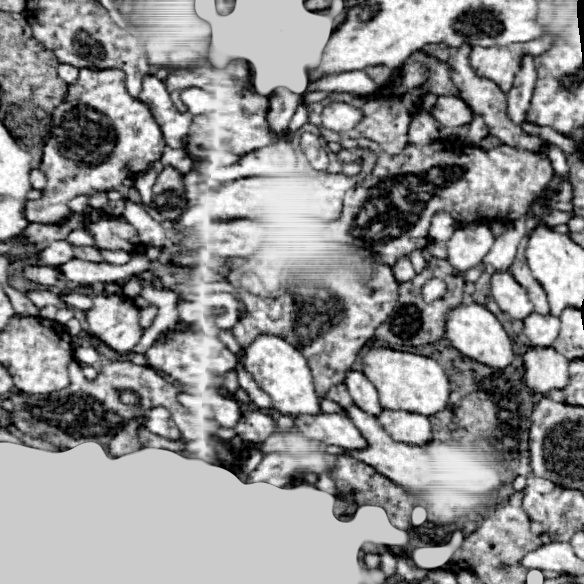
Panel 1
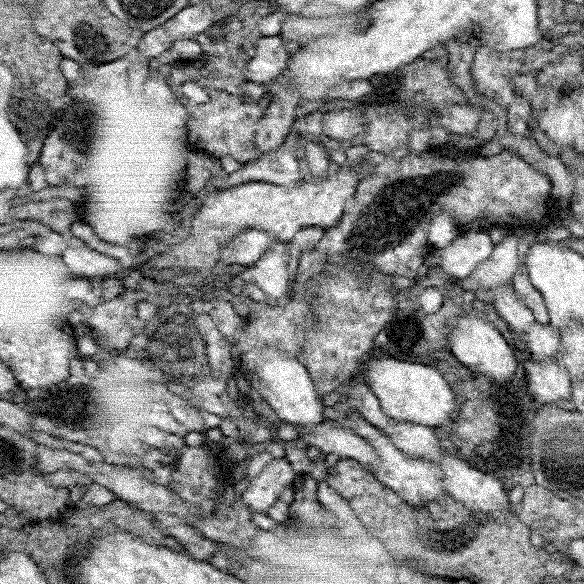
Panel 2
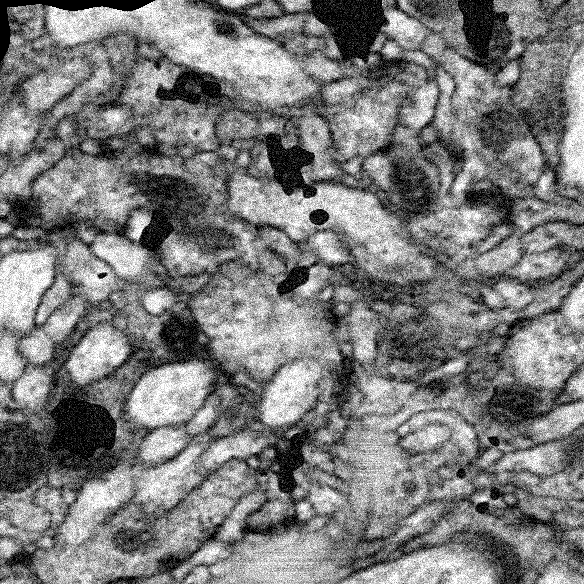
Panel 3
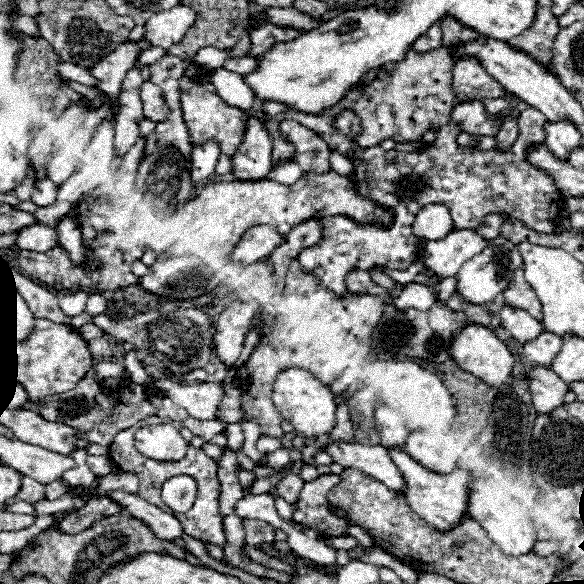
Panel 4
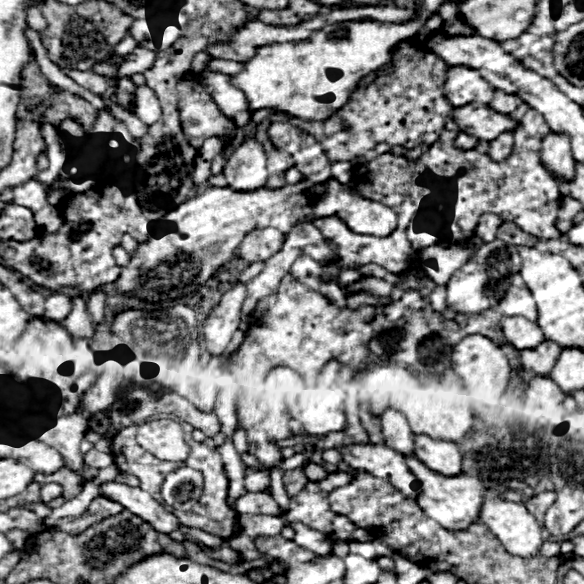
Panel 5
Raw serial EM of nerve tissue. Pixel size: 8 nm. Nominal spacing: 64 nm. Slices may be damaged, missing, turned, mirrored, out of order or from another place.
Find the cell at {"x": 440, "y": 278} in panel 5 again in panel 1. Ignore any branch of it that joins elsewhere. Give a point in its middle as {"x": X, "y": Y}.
{"x": 469, "y": 246}

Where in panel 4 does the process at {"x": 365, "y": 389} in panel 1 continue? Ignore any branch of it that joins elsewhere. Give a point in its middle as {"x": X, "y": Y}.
{"x": 393, "y": 434}

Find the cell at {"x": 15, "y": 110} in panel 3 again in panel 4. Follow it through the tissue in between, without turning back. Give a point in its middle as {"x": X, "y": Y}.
{"x": 561, "y": 138}

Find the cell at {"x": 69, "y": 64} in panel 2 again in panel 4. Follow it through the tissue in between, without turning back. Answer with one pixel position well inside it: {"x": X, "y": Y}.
{"x": 69, "y": 70}

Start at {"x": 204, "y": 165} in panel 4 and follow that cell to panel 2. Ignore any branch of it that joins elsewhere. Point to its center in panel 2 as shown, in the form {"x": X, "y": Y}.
{"x": 200, "y": 164}

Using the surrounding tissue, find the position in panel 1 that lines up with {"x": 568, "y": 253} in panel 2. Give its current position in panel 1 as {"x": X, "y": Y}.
{"x": 568, "y": 246}

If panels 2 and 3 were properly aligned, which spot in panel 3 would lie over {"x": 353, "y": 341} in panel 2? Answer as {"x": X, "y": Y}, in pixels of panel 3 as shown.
{"x": 230, "y": 341}

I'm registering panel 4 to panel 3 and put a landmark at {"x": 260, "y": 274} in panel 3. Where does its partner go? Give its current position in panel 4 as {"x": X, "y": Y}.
{"x": 317, "y": 269}

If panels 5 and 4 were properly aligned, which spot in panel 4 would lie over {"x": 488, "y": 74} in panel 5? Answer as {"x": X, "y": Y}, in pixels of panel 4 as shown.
{"x": 491, "y": 71}

